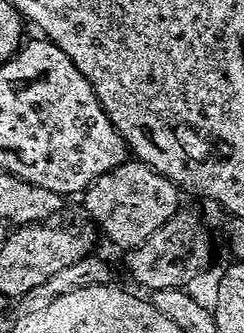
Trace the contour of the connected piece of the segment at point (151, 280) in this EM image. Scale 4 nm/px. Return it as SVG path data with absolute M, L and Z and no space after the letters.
M178 209L171 220L156 229L143 242L126 254L125 264L132 280L152 291L167 287L186 287L211 264L213 244L211 234L202 218L193 210Z

